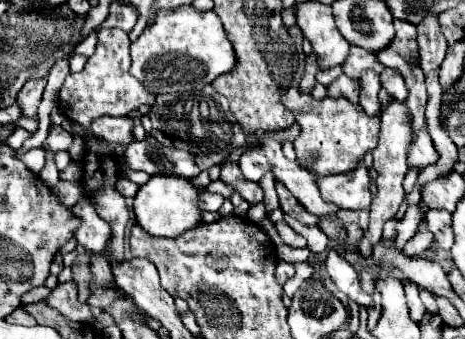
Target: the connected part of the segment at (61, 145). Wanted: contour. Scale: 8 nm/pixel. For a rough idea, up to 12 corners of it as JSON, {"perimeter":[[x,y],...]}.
{"perimeter":[[51,125],[43,151],[67,151],[73,135]]}

